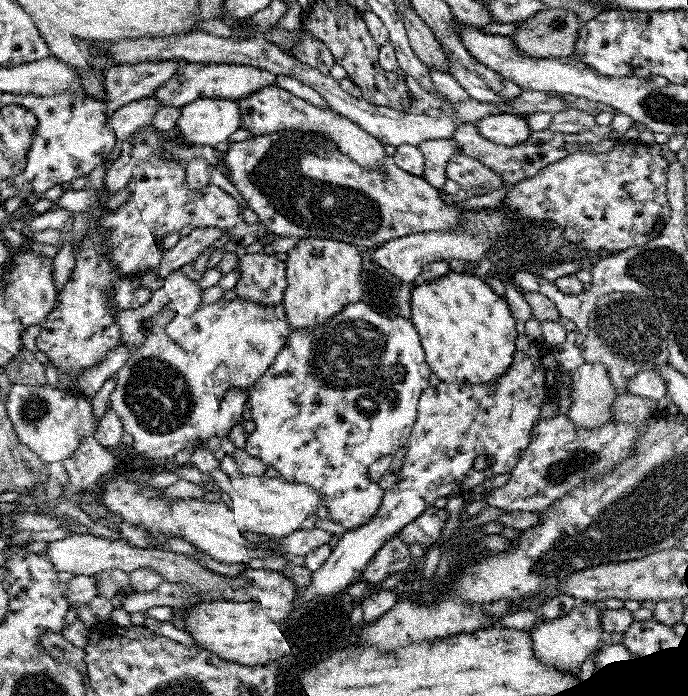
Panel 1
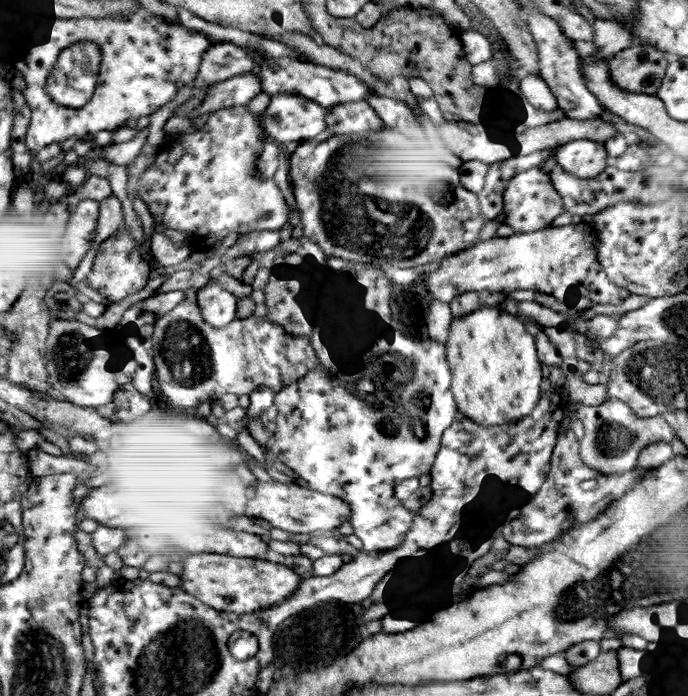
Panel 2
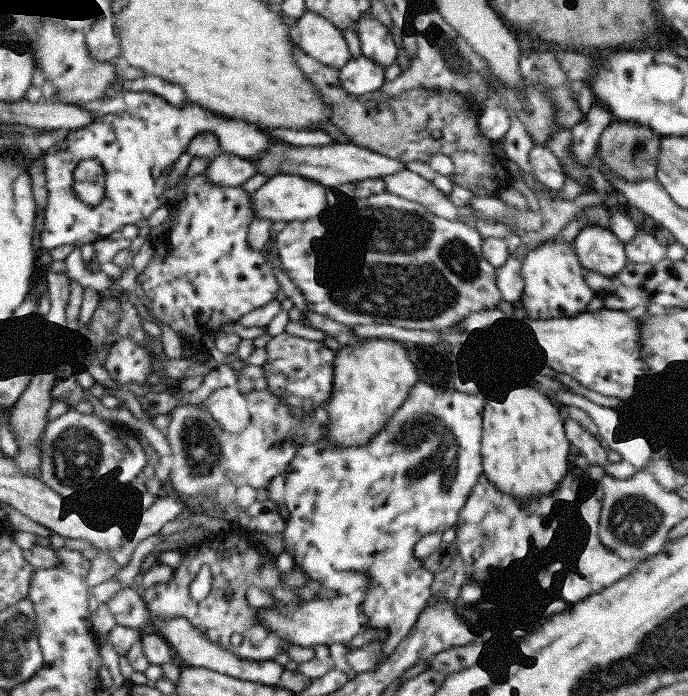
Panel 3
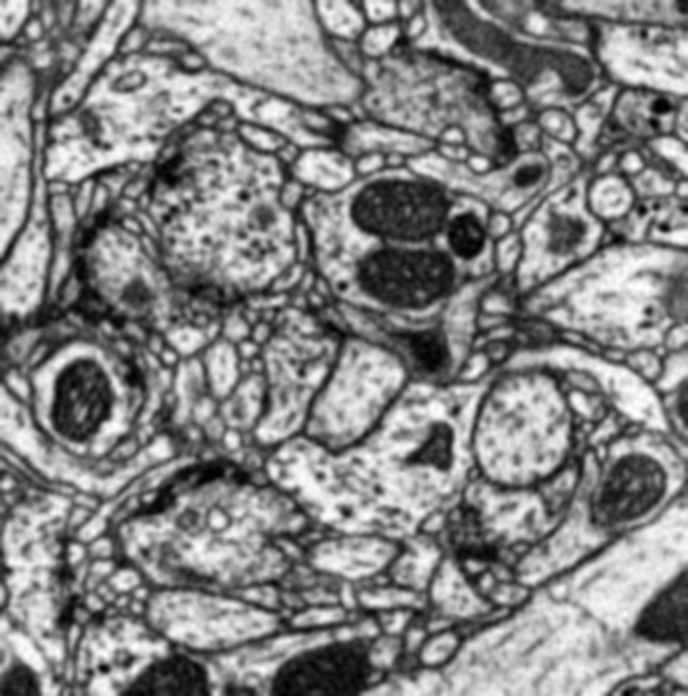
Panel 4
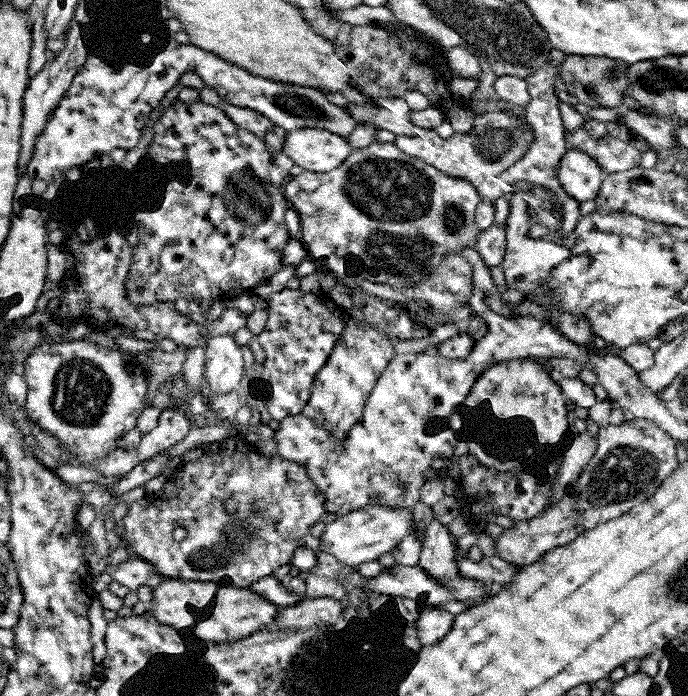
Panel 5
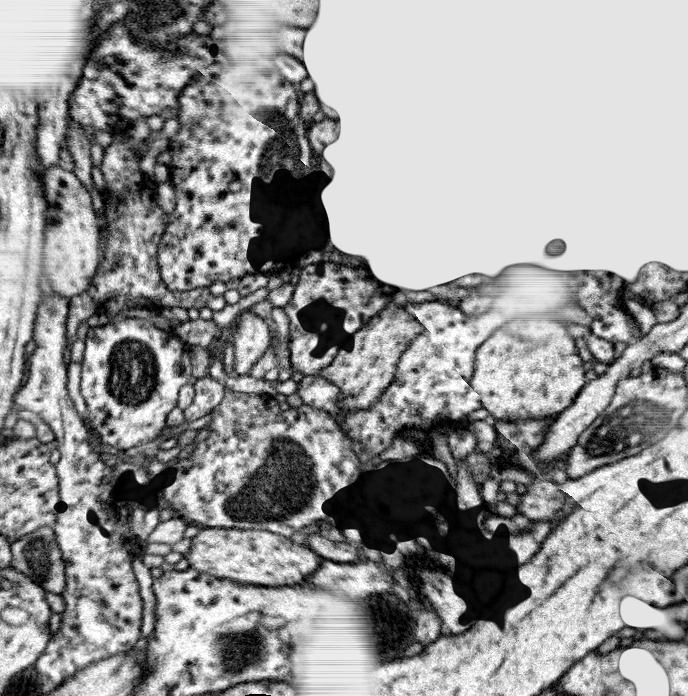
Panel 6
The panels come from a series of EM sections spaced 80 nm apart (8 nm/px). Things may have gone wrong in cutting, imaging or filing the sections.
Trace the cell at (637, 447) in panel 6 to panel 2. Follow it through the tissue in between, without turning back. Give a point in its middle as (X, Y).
(612, 435)

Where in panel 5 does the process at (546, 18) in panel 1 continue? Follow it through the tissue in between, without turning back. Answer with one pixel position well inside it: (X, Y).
(597, 83)

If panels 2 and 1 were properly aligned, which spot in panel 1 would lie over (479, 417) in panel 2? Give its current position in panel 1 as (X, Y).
(455, 384)

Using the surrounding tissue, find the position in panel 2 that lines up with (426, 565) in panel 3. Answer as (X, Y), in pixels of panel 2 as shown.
(411, 502)

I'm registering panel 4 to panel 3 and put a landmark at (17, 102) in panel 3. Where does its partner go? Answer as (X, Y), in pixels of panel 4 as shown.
(14, 47)

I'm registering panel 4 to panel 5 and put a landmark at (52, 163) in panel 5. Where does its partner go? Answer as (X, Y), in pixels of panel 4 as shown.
(64, 166)

